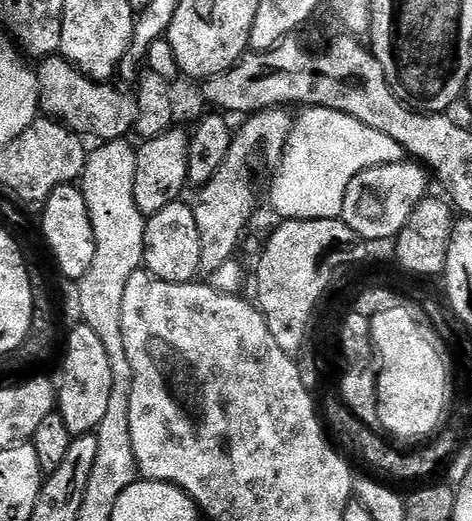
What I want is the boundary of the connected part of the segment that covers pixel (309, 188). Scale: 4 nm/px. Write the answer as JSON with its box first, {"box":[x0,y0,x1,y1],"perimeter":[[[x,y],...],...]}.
{"box":[270,107,405,221],"perimeter":[[[313,107],[303,108],[299,113],[302,114],[297,114],[290,138],[282,148],[282,156],[277,158],[278,170],[270,181],[270,205],[279,213],[279,218],[287,221],[341,218],[345,189],[354,176],[368,168],[394,164],[405,156],[396,139],[388,139],[388,135],[380,135],[380,131],[372,131],[372,127],[364,127],[364,123],[352,119],[352,115]]]}

